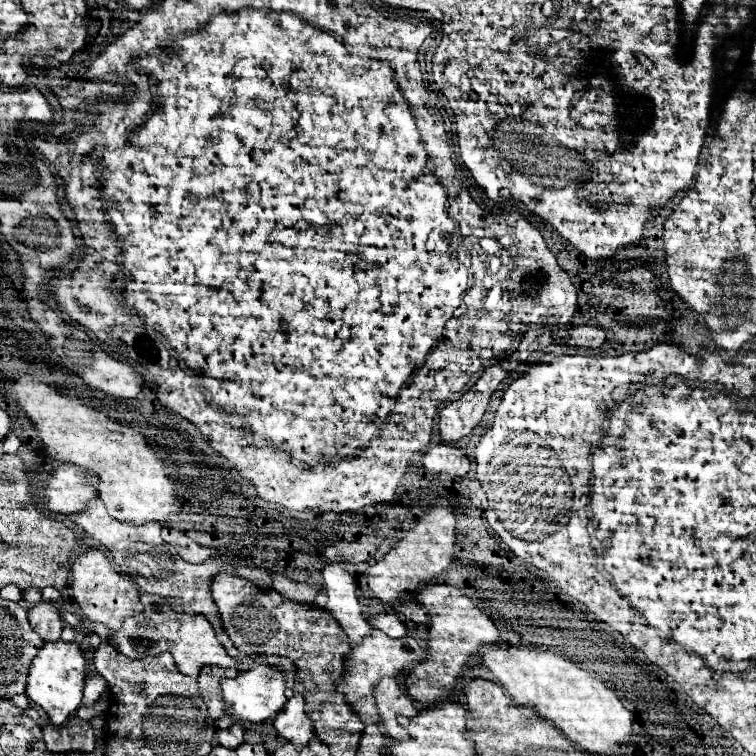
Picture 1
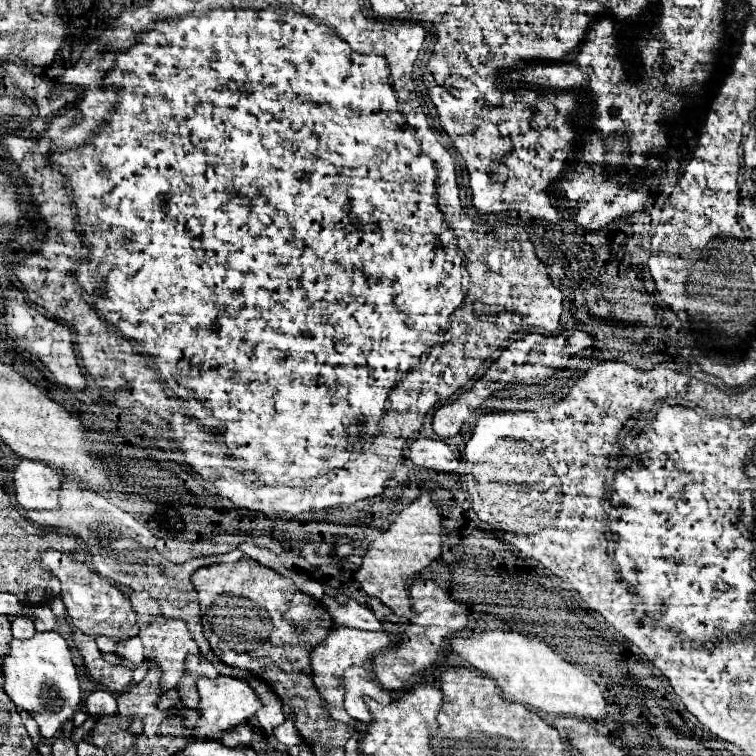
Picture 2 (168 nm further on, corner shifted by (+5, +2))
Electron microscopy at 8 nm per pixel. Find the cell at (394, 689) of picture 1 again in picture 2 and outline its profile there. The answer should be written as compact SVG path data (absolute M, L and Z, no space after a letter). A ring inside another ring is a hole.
M350 666L348 670L344 670L342 680L344 680L344 708L358 722L364 722L364 724L372 722L370 710L362 700L364 696L370 696L380 704L390 704L392 700L388 690L380 688L376 680L370 680L368 666Z

